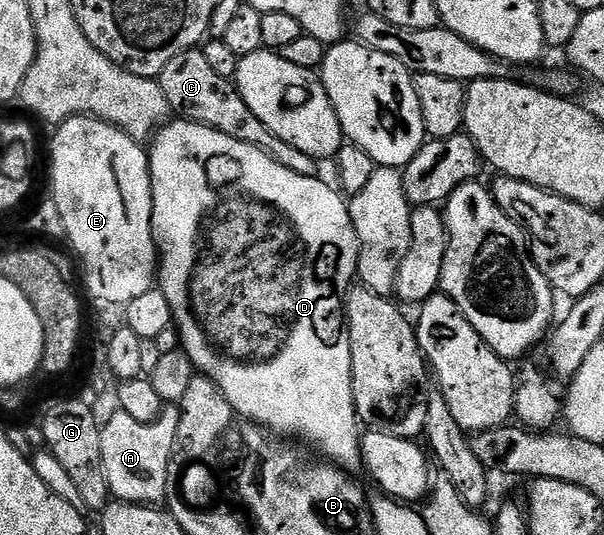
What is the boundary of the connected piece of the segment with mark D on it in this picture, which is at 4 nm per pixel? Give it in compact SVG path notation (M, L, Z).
M173 118L162 124L147 151L153 191L151 228L159 257L159 287L167 298L167 306L171 306L173 324L180 336L180 347L191 358L194 369L200 375L211 378L211 382L215 382L215 386L223 390L223 398L231 402L234 413L240 419L242 416L245 420L254 420L281 436L306 440L325 455L322 457L328 463L335 464L350 474L356 473L356 468L362 467L363 428L357 418L351 390L351 342L346 331L345 301L347 290L352 289L355 284L359 242L353 229L346 197L332 183L324 184L324 179L295 174L295 170L287 170L287 166L275 162L275 158L271 158L271 154L261 148L239 142L239 138L231 138L231 134L223 134L211 126L196 124L194 120Z

